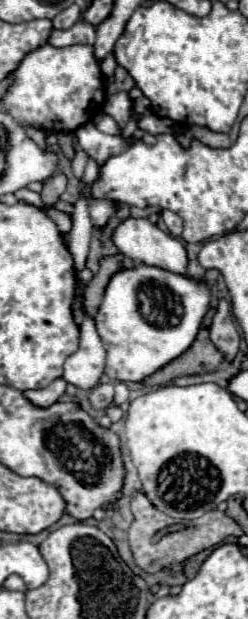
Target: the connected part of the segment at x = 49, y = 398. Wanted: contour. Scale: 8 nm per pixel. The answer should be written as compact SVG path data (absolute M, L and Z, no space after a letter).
M58 378L58 380L54 380L50 386L38 390L38 392L24 392L24 396L26 396L32 404L44 408L44 406L54 404L54 402L64 394L64 390L66 390L66 380L64 380L64 378Z

